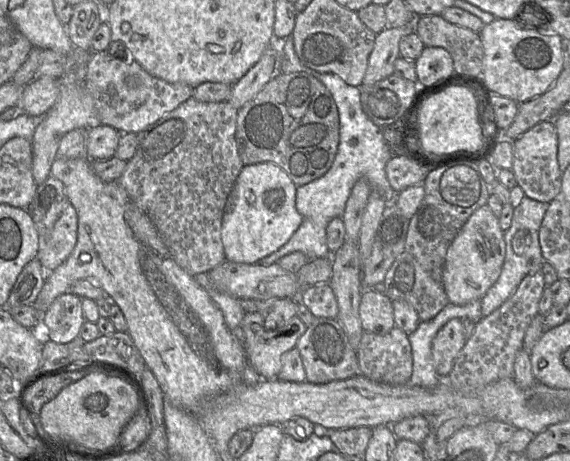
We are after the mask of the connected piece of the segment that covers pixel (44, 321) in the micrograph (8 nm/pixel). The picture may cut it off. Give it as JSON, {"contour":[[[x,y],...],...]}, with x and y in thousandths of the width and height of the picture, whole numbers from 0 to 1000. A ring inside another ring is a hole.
{"contour":[[[116,633],[100,644],[72,683],[72,725],[77,735],[118,746],[139,733],[147,698],[144,646]]]}

